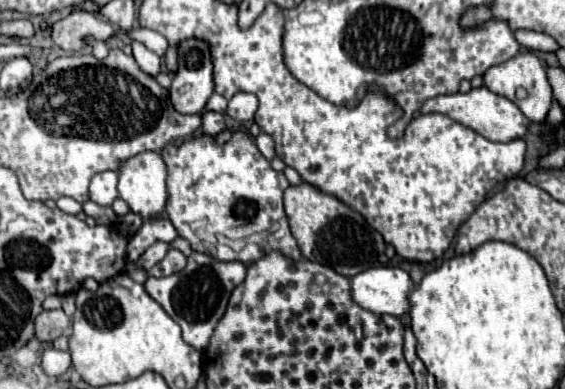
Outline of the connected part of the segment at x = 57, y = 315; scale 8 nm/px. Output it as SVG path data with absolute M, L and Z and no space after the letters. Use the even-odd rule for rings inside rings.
M49 310L41 312L35 318L35 338L41 344L51 344L55 338L59 338L65 328L71 324L71 320L65 316L63 310Z

